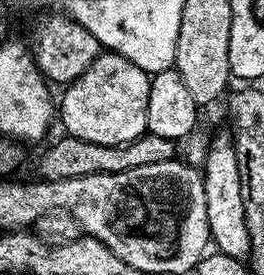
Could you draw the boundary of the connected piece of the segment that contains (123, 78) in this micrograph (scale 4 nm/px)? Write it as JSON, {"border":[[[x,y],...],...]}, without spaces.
{"border":[[[102,51],[80,78],[65,85],[62,104],[60,100],[60,124],[62,120],[69,135],[84,138],[84,142],[100,142],[100,146],[127,144],[145,136],[150,78],[151,73],[140,70],[140,66],[118,52]]]}

